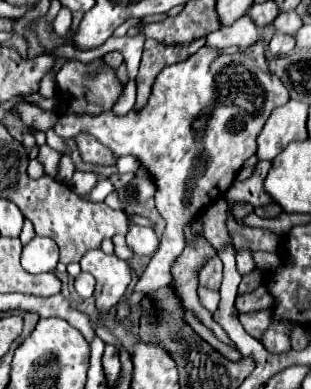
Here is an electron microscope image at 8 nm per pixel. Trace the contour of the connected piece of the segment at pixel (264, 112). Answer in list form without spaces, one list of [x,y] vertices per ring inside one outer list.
[[[256,41],[246,49],[240,47],[212,49],[204,45],[192,57],[164,67],[158,73],[152,85],[150,99],[142,111],[130,111],[124,117],[116,117],[112,113],[58,115],[54,131],[60,137],[76,137],[80,133],[88,133],[96,137],[102,145],[106,145],[116,157],[134,155],[152,173],[152,179],[156,181],[158,189],[154,199],[160,215],[166,221],[166,229],[158,251],[154,253],[144,275],[136,283],[136,291],[154,293],[160,287],[168,285],[168,269],[184,249],[184,241],[180,241],[180,237],[184,235],[184,227],[192,219],[192,213],[200,213],[200,209],[206,209],[208,205],[224,197],[224,191],[228,191],[244,161],[256,153],[256,137],[264,121],[268,119],[268,113],[284,105],[288,99],[290,97],[282,81],[278,81],[268,69],[262,41]]]

